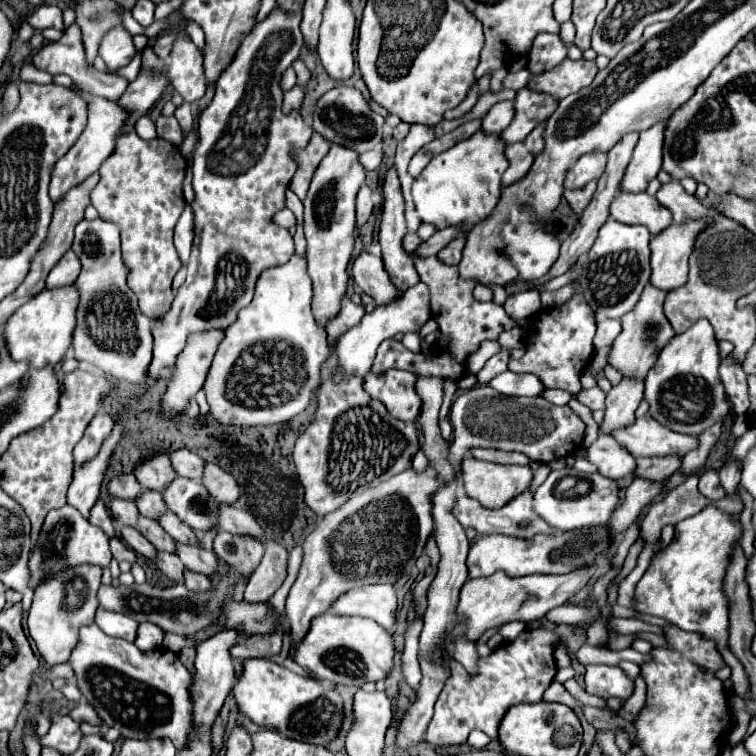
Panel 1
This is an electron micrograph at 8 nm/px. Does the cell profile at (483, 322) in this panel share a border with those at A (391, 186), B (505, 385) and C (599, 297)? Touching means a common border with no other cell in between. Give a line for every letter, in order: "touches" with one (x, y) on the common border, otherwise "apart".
A: touches (415, 268)
B: apart
C: apart

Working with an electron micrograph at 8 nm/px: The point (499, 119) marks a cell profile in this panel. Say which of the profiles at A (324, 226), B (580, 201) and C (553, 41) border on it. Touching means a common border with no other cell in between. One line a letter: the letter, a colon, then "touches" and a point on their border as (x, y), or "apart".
A: apart
B: apart
C: apart

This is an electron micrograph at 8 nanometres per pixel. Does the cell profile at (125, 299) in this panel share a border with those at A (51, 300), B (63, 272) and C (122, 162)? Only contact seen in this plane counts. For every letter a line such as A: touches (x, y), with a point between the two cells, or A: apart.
A: touches (75, 314)
B: touches (80, 263)
C: touches (126, 268)

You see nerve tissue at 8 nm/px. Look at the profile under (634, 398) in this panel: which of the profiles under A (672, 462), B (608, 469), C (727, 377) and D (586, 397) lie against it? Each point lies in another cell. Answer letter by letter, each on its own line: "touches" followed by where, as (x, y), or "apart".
A: apart
B: touches (603, 432)
C: apart
D: touches (606, 401)

